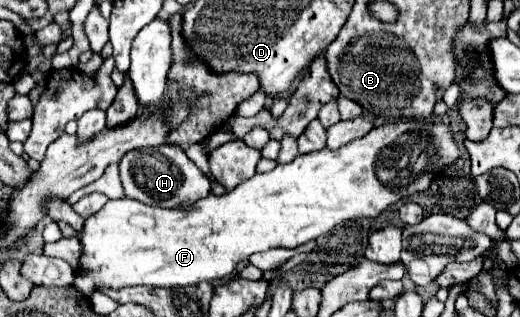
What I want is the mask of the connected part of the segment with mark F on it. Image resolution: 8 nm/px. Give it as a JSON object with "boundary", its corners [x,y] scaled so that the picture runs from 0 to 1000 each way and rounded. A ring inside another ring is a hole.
{"boundary":[[[769,382],[719,401],[708,426],[673,445],[650,476],[623,464],[604,483],[573,489],[562,514],[531,521],[531,533],[519,546],[492,546],[485,565],[465,571],[454,596],[431,615],[404,609],[362,653],[285,653],[246,621],[231,634],[208,634],[188,672],[162,697],[162,722],[154,729],[158,804],[142,861],[142,905],[162,924],[162,937],[173,937],[188,912],[238,912],[254,899],[362,905],[388,886],[431,886],[454,855],[458,830],[473,823],[485,798],[515,792],[523,779],[573,779],[612,754],[658,697],[723,685],[746,647],[823,596],[831,558],[881,489],[881,464],[873,457],[869,420],[858,394],[827,382]],[[738,470],[742,533],[735,533],[738,558],[731,565],[723,558],[723,508]]]}

